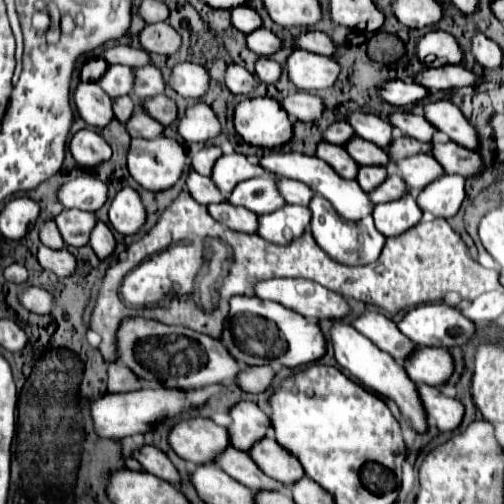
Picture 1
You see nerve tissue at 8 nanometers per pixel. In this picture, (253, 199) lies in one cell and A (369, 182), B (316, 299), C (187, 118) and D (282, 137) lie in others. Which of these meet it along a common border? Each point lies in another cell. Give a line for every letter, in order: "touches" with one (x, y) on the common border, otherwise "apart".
A: apart
B: apart
C: apart
D: apart

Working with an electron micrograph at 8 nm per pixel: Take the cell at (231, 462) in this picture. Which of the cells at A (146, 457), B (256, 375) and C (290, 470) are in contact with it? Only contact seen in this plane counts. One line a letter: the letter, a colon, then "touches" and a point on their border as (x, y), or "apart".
A: apart
B: apart
C: touches (263, 472)

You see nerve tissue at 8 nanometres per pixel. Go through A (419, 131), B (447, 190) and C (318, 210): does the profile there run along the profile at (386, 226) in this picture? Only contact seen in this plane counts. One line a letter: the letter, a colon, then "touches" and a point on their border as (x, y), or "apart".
A: apart
B: touches (418, 204)
C: touches (376, 227)

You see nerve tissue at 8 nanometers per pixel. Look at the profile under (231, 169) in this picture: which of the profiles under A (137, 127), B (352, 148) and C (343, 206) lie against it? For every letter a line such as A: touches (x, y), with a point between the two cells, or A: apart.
A: apart
B: apart
C: touches (262, 167)

